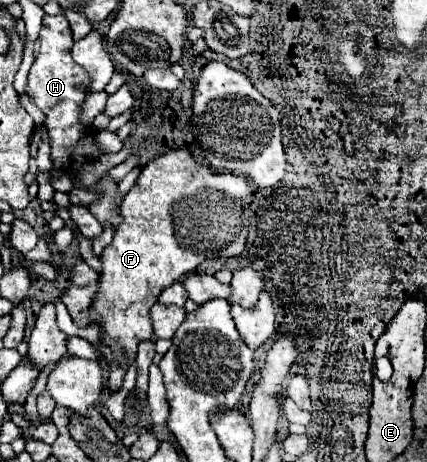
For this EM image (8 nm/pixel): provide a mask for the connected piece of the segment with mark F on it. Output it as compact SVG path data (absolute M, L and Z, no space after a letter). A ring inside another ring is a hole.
M187 148L169 150L153 158L139 174L135 186L125 194L121 204L123 222L115 238L101 256L103 274L99 292L91 306L91 316L101 328L103 342L113 350L127 370L127 356L137 354L141 340L153 338L149 308L157 294L197 270L207 258L235 258L247 248L251 226L247 218L253 190L245 176L215 172L193 160ZM105 330L105 332L103 332Z

